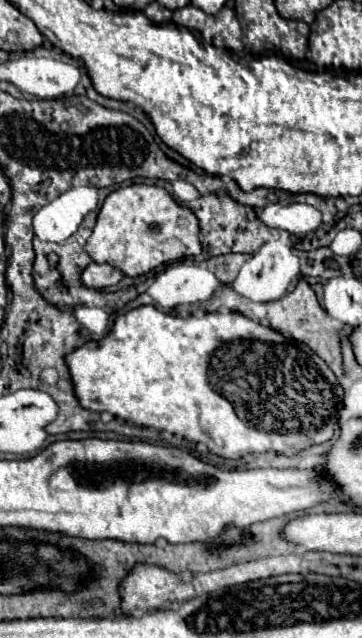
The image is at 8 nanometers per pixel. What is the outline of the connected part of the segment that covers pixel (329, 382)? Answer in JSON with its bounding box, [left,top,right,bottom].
[66,305,342,459]

